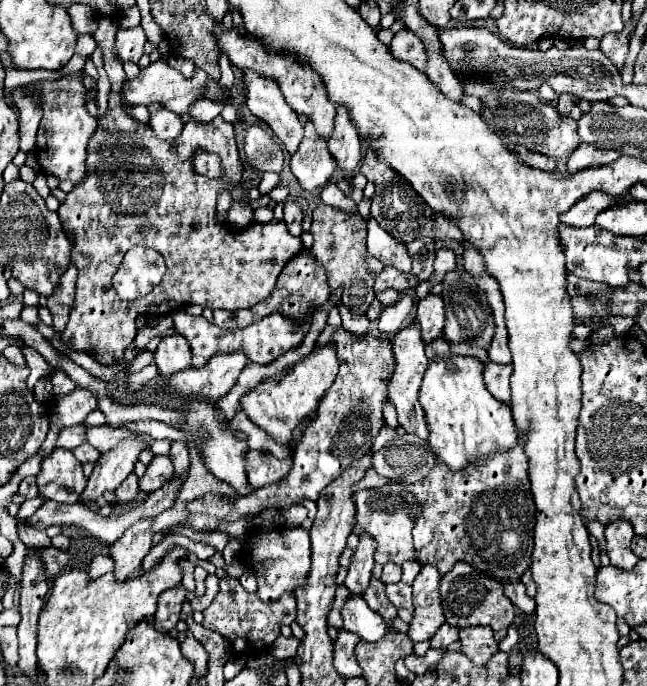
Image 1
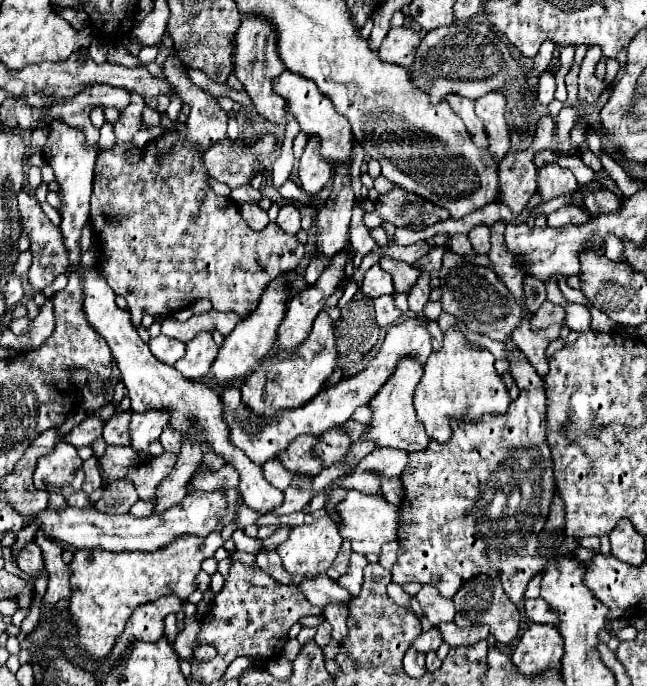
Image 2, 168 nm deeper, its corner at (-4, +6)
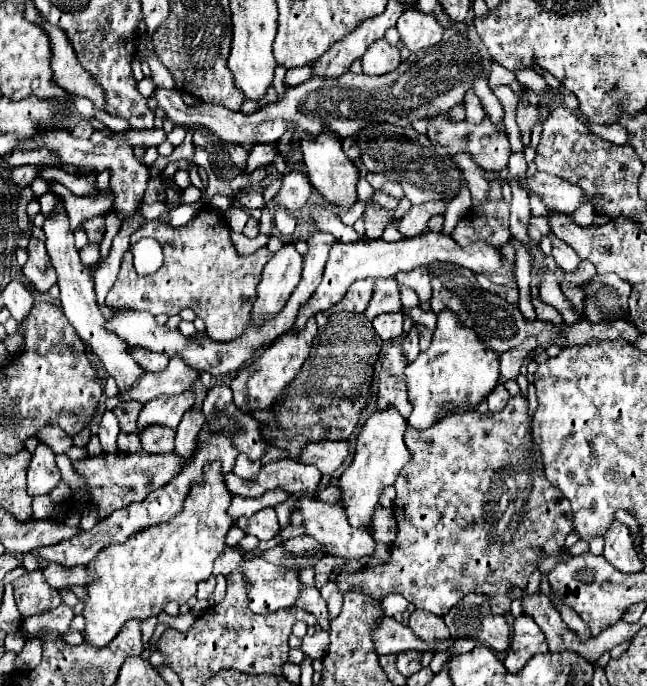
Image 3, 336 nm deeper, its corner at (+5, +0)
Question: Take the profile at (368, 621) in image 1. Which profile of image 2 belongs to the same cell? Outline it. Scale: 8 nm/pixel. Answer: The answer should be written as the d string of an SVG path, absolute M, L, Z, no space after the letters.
M316 574L316 576L306 576L300 582L302 594L312 602L314 606L326 608L328 604L344 604L350 606L354 602L354 596L344 590L336 580L328 578L328 574Z

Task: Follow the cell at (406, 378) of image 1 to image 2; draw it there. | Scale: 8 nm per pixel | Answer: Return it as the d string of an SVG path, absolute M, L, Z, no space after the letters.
M406 354L398 360L394 374L388 378L388 382L380 388L380 392L370 402L374 418L370 422L370 432L364 434L366 438L374 440L378 446L396 446L396 448L414 450L414 452L428 448L430 438L414 410L414 390L420 382L422 374L424 374L424 366L414 356Z

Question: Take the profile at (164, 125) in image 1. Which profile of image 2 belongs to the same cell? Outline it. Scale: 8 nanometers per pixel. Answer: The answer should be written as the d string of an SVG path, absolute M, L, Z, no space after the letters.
M144 108L142 112L142 122L144 124L150 124L150 126L160 126L162 124L162 114L158 110L152 110L152 108Z

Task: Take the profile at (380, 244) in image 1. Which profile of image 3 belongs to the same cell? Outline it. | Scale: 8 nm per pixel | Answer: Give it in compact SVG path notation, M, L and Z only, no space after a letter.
M389 278L389 280L375 280L375 294L367 306L367 310L363 312L367 320L373 320L379 314L385 312L399 312L401 310L401 300L399 300L399 288L397 288L397 280Z

